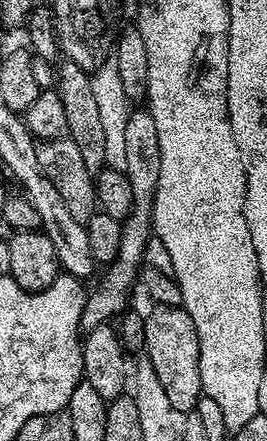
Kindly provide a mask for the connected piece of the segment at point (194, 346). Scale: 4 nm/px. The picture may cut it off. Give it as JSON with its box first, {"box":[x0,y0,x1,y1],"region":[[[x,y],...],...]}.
{"box":[144,304,204,415],"region":[[[155,304],[153,308],[151,313],[145,314],[144,355],[152,361],[173,412],[178,415],[195,412],[199,399],[204,395],[200,383],[200,343],[196,323],[192,323],[192,315],[188,315],[181,305]]]}

